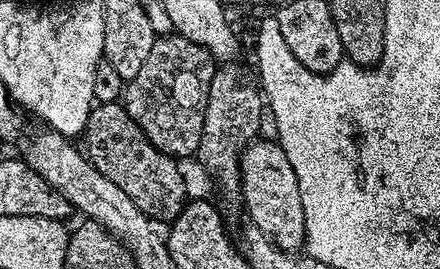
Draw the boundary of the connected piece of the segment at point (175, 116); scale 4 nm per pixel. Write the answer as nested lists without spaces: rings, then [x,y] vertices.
[[[172,33],[156,38],[145,65],[137,77],[126,80],[121,102],[123,107],[141,125],[141,133],[161,153],[172,157],[194,156],[199,149],[201,129],[205,125],[205,105],[209,101],[209,85],[215,76],[217,60],[210,50],[197,41]]]

